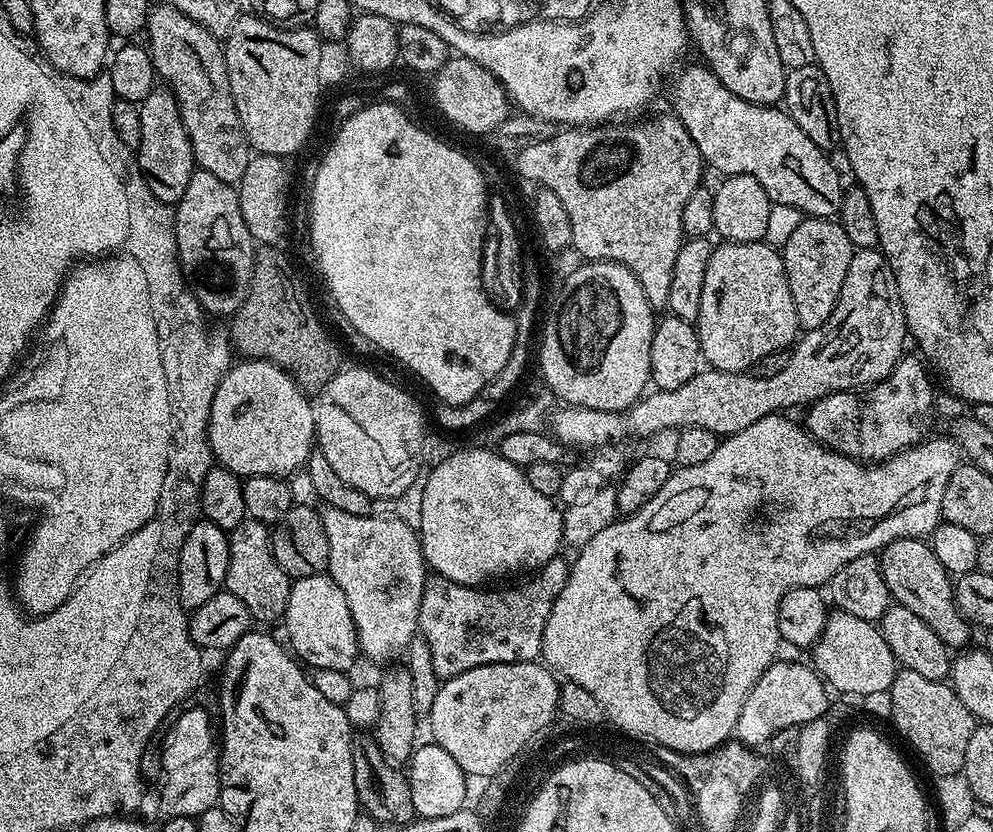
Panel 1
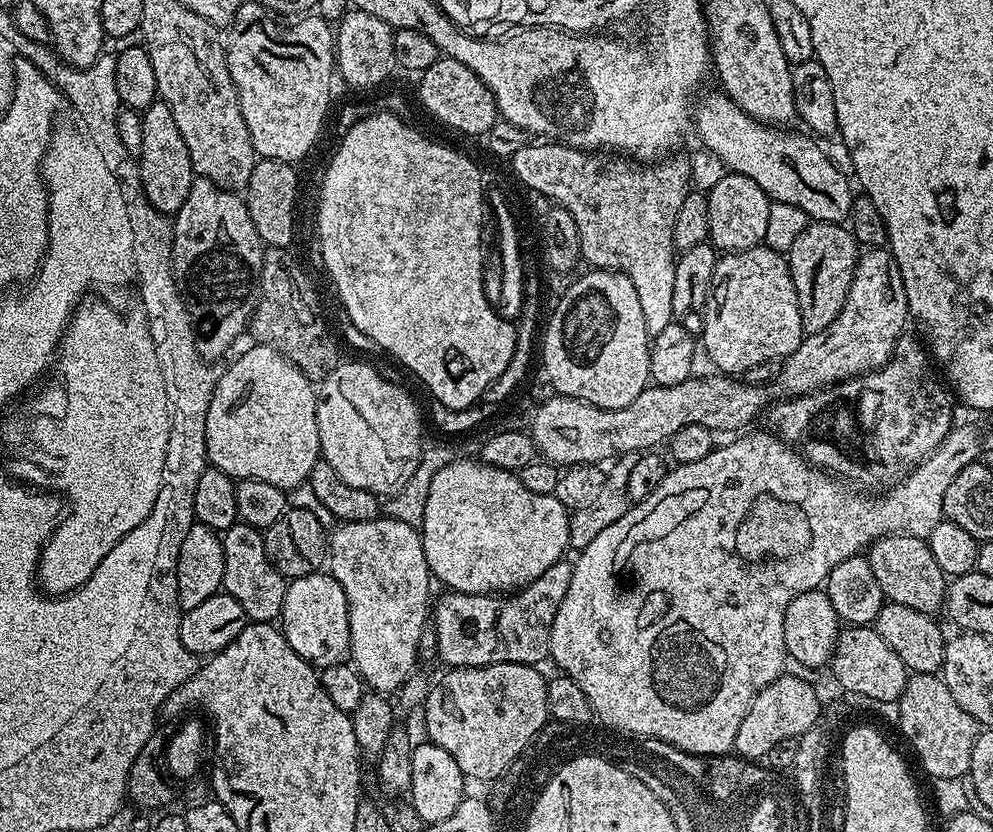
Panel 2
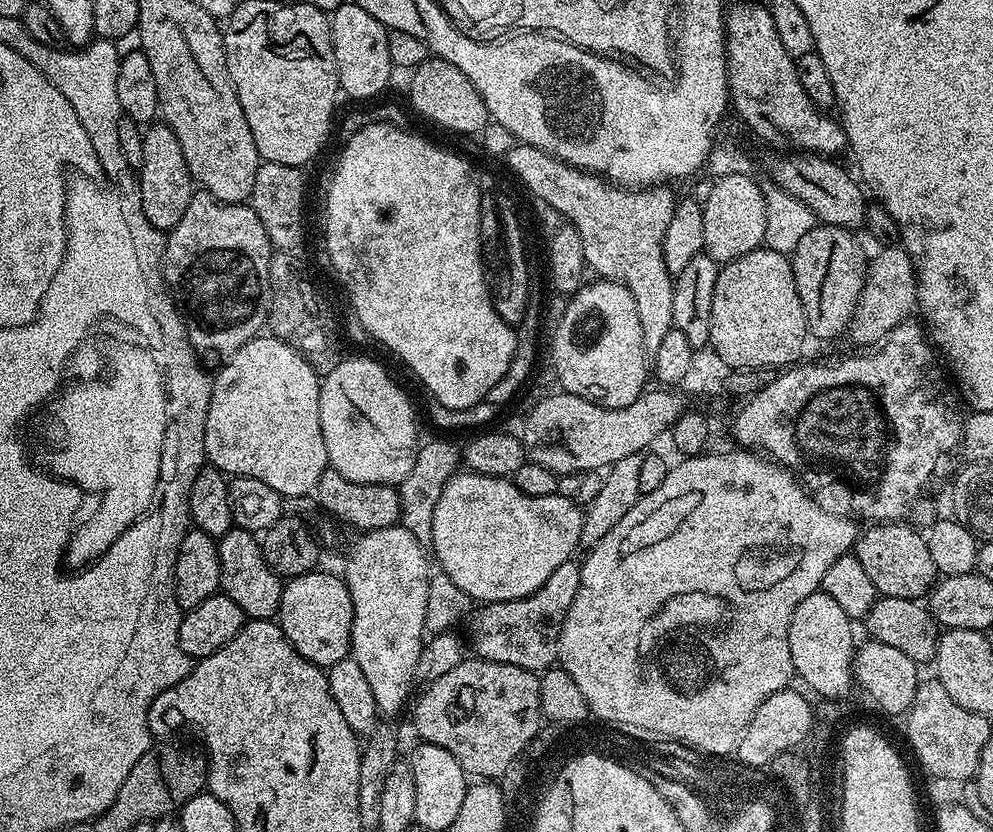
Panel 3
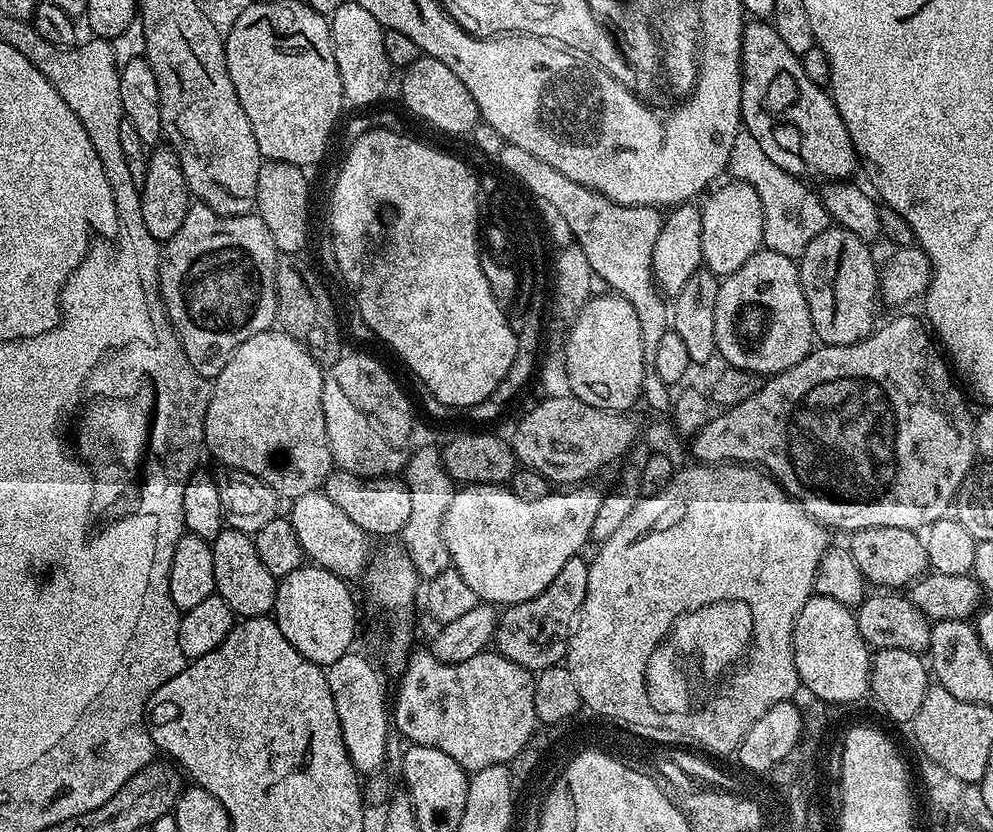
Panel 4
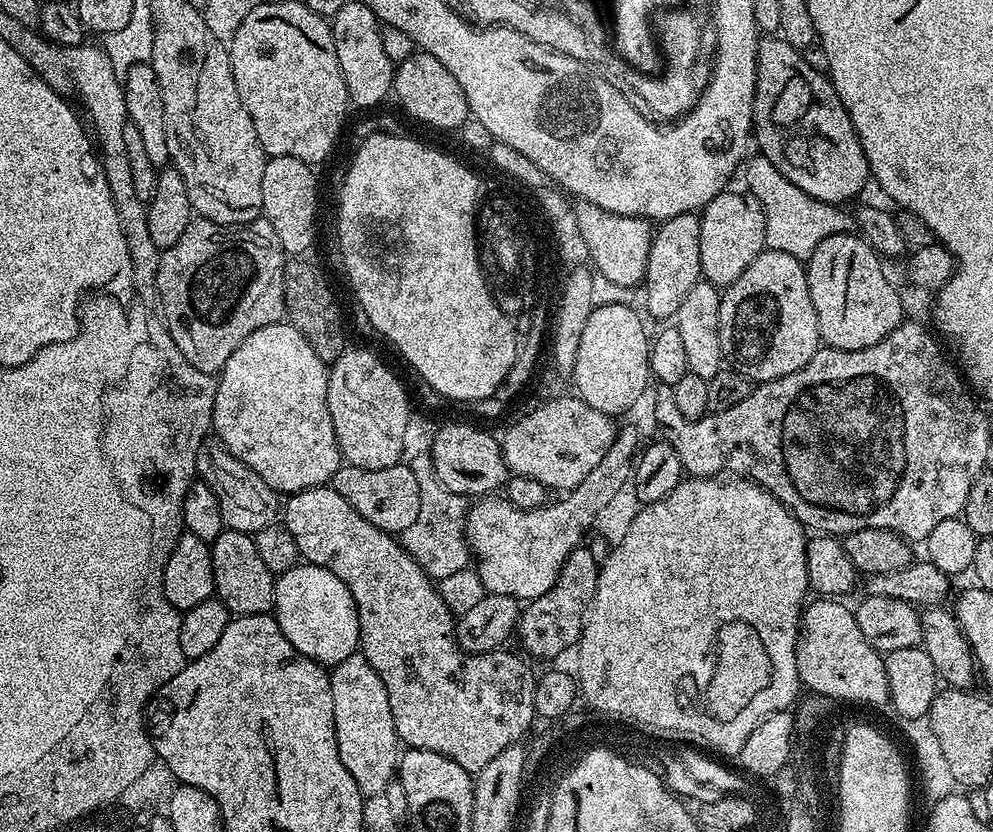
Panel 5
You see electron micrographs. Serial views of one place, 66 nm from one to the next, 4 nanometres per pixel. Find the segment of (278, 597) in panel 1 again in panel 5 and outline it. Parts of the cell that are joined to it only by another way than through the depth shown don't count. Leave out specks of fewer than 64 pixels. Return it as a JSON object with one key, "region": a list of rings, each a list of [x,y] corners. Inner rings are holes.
{"region":[[[226,530],[211,541],[212,565],[214,566],[215,599],[228,607],[232,616],[262,616],[273,611],[276,603],[274,573],[266,570],[258,555],[255,539],[247,532]]]}

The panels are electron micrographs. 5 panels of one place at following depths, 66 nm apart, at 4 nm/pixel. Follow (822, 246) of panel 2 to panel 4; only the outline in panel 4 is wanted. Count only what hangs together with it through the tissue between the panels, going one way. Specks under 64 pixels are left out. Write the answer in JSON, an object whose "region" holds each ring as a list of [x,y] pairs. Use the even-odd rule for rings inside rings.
{"region":[[[830,226],[806,250],[798,257],[800,269],[800,285],[806,294],[806,306],[810,306],[810,322],[815,339],[821,345],[833,344],[834,346],[846,346],[856,344],[859,340],[865,340],[871,336],[877,327],[876,304],[878,305],[878,293],[880,290],[880,273],[878,260],[872,257],[872,252],[865,241],[859,240],[850,230],[839,226]]]}

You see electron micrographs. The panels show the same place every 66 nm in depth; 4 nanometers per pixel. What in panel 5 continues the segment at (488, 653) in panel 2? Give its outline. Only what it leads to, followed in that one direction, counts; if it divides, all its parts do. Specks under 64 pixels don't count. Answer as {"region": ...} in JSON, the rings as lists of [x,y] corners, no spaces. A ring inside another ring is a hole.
{"region":[[[581,546],[575,548],[573,552],[569,554],[566,558],[566,562],[562,566],[562,570],[560,571],[560,577],[554,582],[554,586],[550,590],[546,590],[546,594],[542,594],[542,598],[538,598],[537,600],[530,600],[527,601],[523,605],[522,611],[520,613],[520,622],[516,625],[515,635],[518,637],[520,636],[520,644],[522,647],[525,648],[526,651],[529,652],[530,655],[533,656],[536,660],[552,660],[555,656],[560,656],[563,654],[564,651],[571,649],[573,645],[577,643],[580,639],[580,631],[584,628],[584,622],[586,619],[586,613],[591,605],[592,599],[594,598],[594,594],[596,593],[596,587],[598,586],[598,574],[600,573],[600,564],[596,563],[594,560],[594,555],[591,553],[591,550],[588,546]]]}

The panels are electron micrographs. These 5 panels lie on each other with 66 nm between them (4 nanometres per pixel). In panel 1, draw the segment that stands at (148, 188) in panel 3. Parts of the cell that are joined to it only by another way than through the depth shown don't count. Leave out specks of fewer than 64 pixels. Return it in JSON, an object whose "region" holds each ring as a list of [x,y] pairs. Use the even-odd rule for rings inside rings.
{"region":[[[157,86],[153,88],[151,94],[139,105],[140,117],[142,118],[142,142],[136,152],[136,162],[138,169],[144,176],[146,186],[164,204],[175,206],[186,194],[186,182],[190,182],[194,169],[197,167],[196,159],[190,146],[190,138],[186,134],[186,126],[180,117],[180,108],[176,105],[176,98],[167,87]]]}

